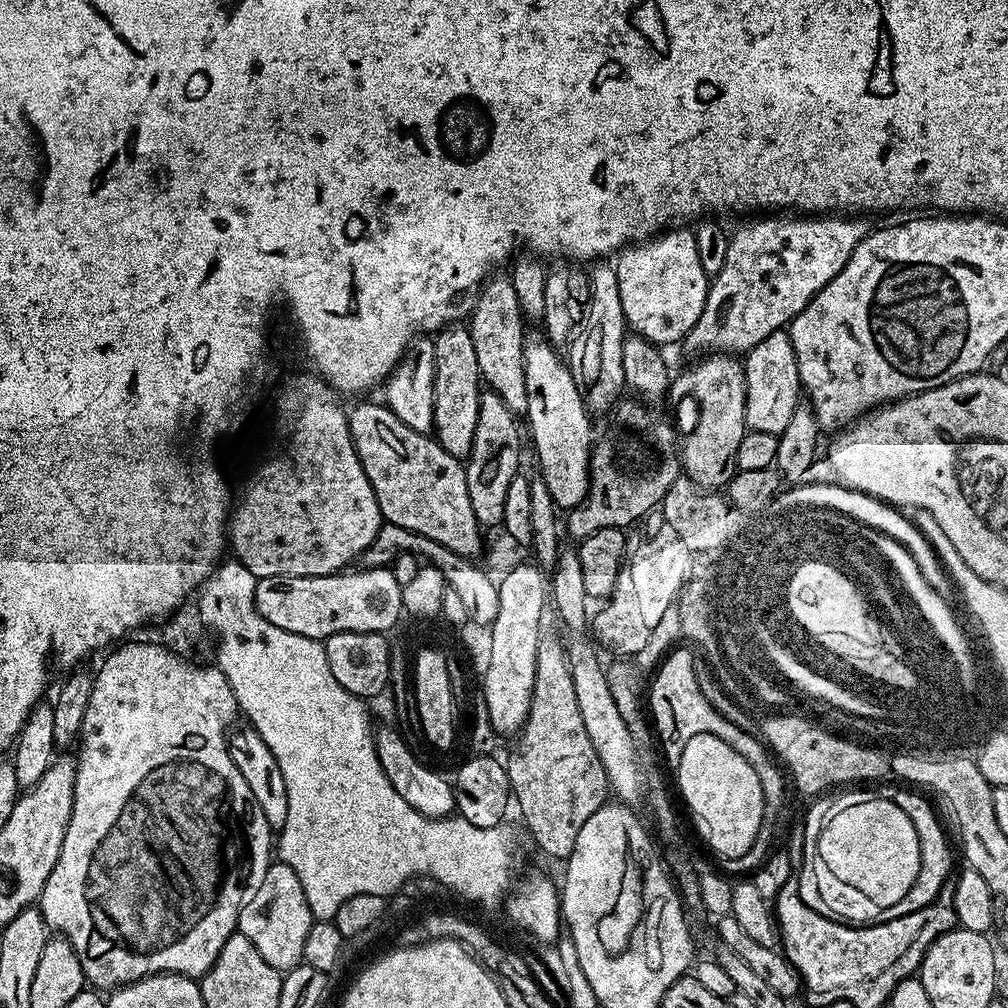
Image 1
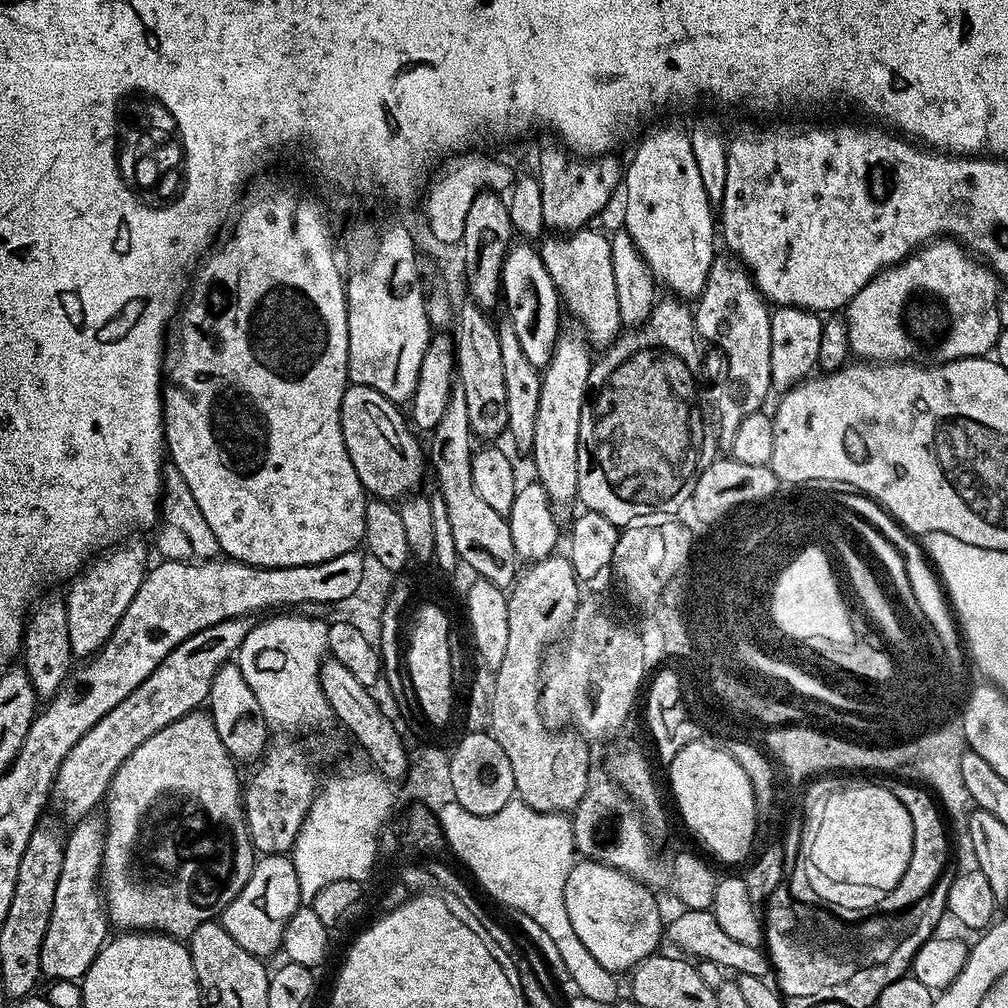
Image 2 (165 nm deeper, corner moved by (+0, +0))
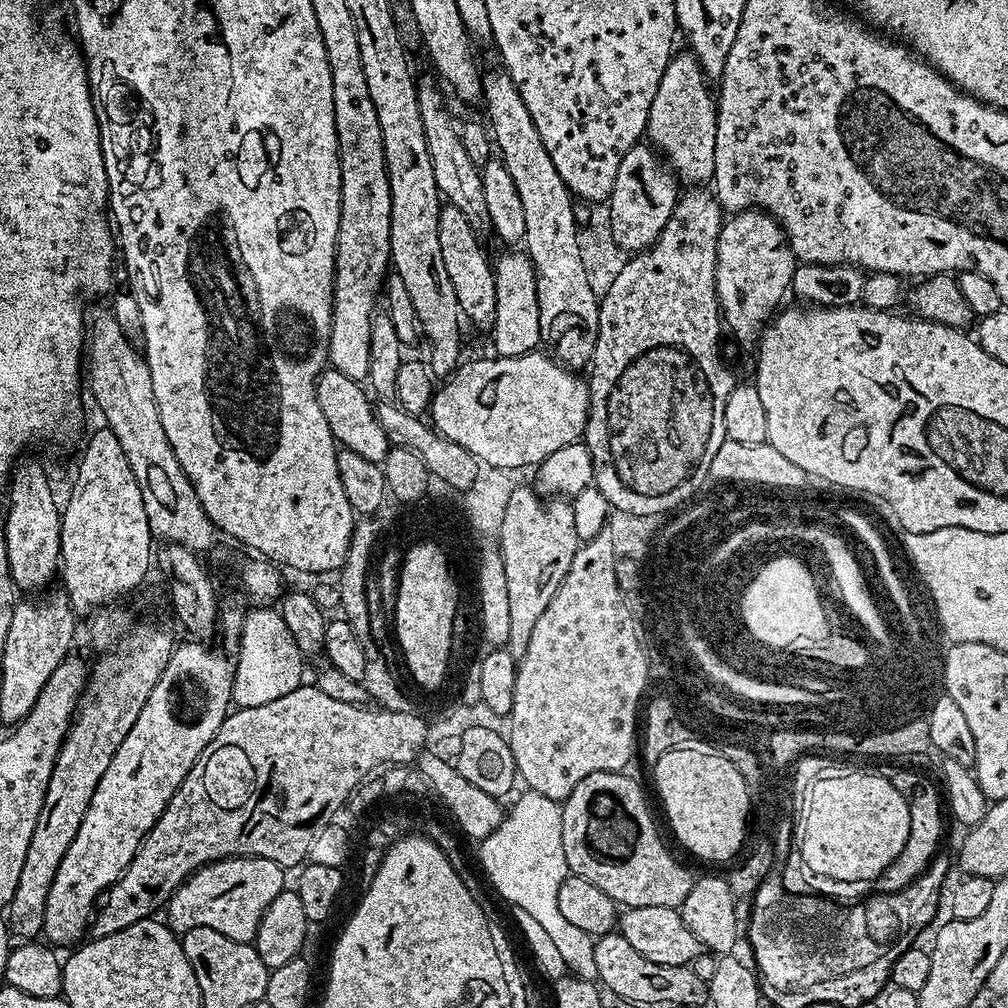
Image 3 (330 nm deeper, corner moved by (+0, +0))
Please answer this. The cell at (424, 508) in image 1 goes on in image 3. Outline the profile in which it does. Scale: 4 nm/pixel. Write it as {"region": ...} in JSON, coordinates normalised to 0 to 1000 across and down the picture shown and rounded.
{"region":[[[323,365],[313,379],[313,394],[327,423],[328,431],[346,448],[359,451],[364,457],[380,459],[387,443],[382,428],[373,415],[372,404],[354,378],[330,365]]]}

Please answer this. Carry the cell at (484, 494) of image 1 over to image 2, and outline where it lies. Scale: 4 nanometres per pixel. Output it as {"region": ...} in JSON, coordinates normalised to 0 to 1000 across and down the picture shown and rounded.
{"region":[[[460,300],[450,310],[450,352],[454,380],[462,390],[462,403],[466,407],[466,423],[469,434],[488,438],[495,429],[504,424],[502,415],[502,375],[498,371],[498,352],[493,322],[481,307],[473,302]]]}

